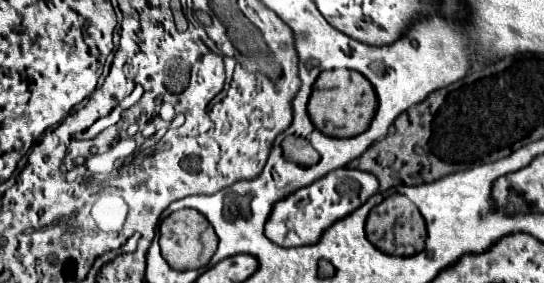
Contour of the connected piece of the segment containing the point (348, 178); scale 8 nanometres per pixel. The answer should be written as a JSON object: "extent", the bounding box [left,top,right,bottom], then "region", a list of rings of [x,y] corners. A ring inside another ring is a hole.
{"extent":[265,168,379,246],"region":[[[337,168],[327,176],[319,178],[309,188],[299,188],[287,198],[273,204],[273,210],[265,222],[265,236],[279,246],[303,246],[315,244],[319,236],[337,220],[345,218],[359,206],[363,206],[377,190],[379,182],[373,174],[355,168]]]}

